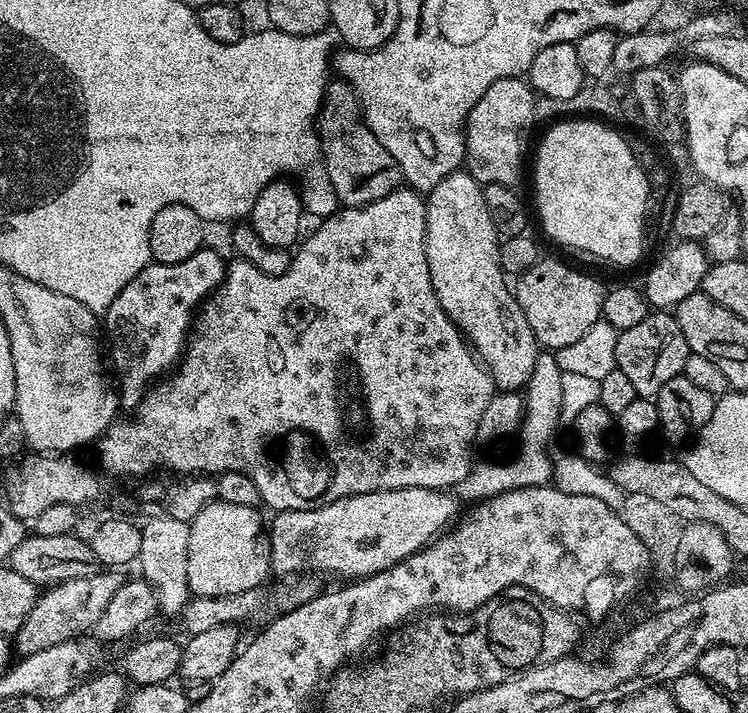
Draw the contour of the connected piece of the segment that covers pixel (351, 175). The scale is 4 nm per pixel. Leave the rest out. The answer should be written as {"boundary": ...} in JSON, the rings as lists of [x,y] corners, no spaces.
{"boundary":[[[333,79],[324,92],[318,115],[318,143],[324,169],[343,207],[363,208],[401,187],[400,164],[364,123],[360,99],[347,80]]]}

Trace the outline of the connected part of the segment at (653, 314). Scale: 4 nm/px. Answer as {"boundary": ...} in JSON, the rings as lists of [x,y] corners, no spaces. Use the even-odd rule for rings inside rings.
{"boundary":[[[652,310],[642,322],[630,326],[630,330],[619,333],[616,355],[616,368],[626,374],[627,380],[634,385],[637,397],[654,398],[670,378],[681,375],[689,356],[686,334],[678,326],[675,315],[668,310]]]}

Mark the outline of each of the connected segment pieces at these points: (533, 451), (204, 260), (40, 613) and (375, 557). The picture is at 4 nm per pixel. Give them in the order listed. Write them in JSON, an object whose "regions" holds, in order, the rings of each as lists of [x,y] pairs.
{"regions":[[[[541,351],[534,364],[534,374],[523,391],[524,407],[530,419],[521,423],[518,429],[520,436],[520,449],[516,452],[513,460],[505,464],[480,464],[473,463],[465,478],[462,491],[469,496],[469,501],[479,502],[490,496],[497,496],[498,493],[506,490],[518,490],[530,486],[546,486],[552,480],[553,461],[546,460],[546,450],[556,432],[557,426],[561,423],[561,394],[563,371],[557,364],[556,355],[551,351]]],[[[205,246],[199,248],[194,254],[190,254],[186,262],[174,262],[173,264],[149,262],[133,280],[126,282],[122,294],[118,294],[114,302],[110,302],[108,311],[102,316],[102,328],[105,333],[108,331],[106,352],[108,356],[112,355],[111,371],[116,371],[116,376],[120,379],[118,397],[121,409],[135,410],[153,381],[171,373],[177,367],[190,339],[194,317],[204,301],[224,283],[225,271],[226,260],[223,260],[211,246]]],[[[98,570],[86,578],[72,578],[70,582],[51,585],[37,595],[26,622],[14,634],[14,648],[20,656],[38,654],[38,650],[47,650],[49,646],[58,646],[58,642],[70,642],[81,639],[95,629],[98,618],[110,606],[110,598],[118,594],[126,576],[120,570]]],[[[399,488],[354,494],[310,510],[276,512],[266,532],[272,559],[272,572],[304,574],[309,570],[316,570],[312,568],[332,568],[334,575],[344,576],[340,578],[348,582],[385,572],[387,568],[393,568],[428,547],[457,519],[456,500],[448,495],[452,494],[438,488]]]]}

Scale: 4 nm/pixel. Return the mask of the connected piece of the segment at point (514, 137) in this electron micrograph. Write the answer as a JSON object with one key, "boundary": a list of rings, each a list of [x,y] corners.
{"boundary":[[[519,76],[502,78],[474,102],[468,119],[464,121],[464,151],[466,153],[466,171],[481,185],[501,184],[507,188],[519,185],[520,175],[524,172],[524,151],[528,148],[528,131],[536,120],[536,101],[538,97],[532,91],[527,79]]]}

